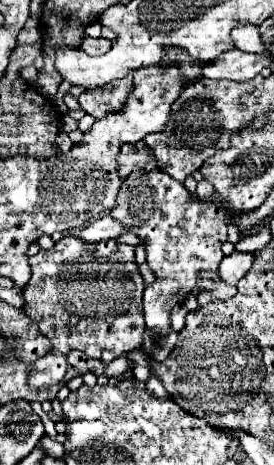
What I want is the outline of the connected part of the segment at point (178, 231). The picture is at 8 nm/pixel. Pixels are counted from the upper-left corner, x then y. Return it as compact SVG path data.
M132 173L118 193L118 205L110 211L114 219L140 235L146 243L148 265L156 273L156 281L144 289L144 321L146 329L154 333L154 339L166 339L170 335L170 311L196 287L198 273L202 269L216 273L224 257L222 243L226 241L226 215L216 205L198 205L190 201L190 193L182 183L168 173Z

